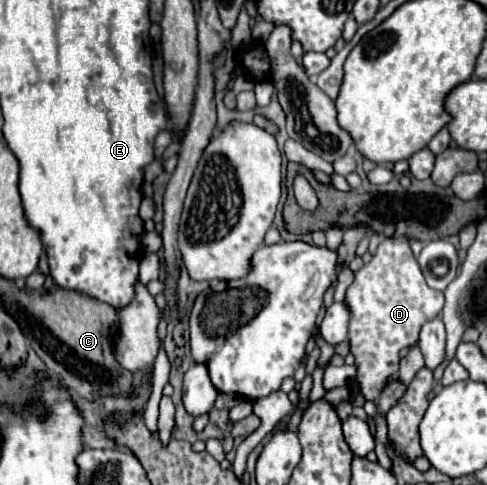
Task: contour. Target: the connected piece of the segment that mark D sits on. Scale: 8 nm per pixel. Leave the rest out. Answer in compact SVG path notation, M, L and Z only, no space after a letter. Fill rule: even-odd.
M407 236L385 238L373 260L365 264L347 288L345 306L349 308L349 344L355 356L355 384L367 400L377 400L387 376L399 370L399 350L417 342L421 324L433 320L443 310L443 292L427 286Z

